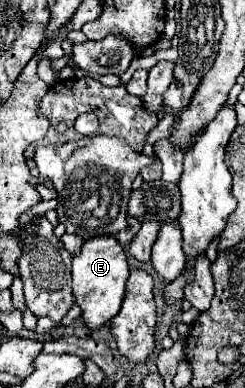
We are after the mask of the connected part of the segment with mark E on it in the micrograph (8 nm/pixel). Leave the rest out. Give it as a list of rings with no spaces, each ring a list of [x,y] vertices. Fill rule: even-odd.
[[[113,235],[91,237],[89,241],[85,241],[81,253],[73,257],[71,275],[75,301],[83,309],[83,319],[89,329],[99,329],[119,313],[125,295],[125,281],[129,279],[129,265],[121,243]]]

